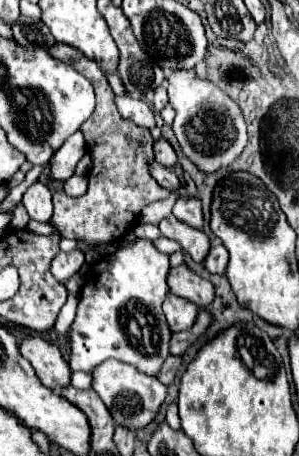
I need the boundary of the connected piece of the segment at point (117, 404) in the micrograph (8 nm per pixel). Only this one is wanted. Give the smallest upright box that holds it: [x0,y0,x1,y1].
[91,360,167,430]

